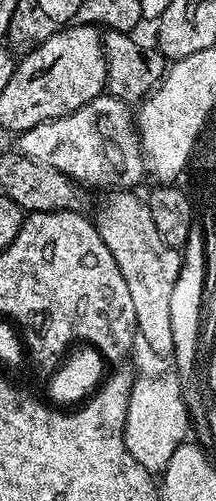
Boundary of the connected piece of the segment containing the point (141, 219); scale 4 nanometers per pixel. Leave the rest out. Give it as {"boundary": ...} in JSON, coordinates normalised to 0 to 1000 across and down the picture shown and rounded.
{"boundary":[[[528,381],[505,387],[491,411],[444,431],[454,467],[481,477],[481,493],[519,501],[519,517],[537,517],[537,533],[556,533],[556,549],[574,549],[574,565],[593,565],[593,583],[611,589],[611,615],[630,621],[639,671],[667,675],[704,703],[782,715],[801,707],[792,651],[792,587],[819,551],[833,549],[843,505],[801,497],[722,461],[722,445],[704,445],[704,421],[671,399],[634,393],[620,381]]]}

